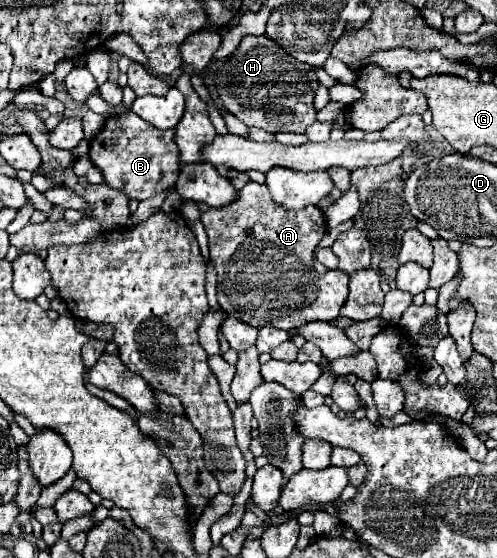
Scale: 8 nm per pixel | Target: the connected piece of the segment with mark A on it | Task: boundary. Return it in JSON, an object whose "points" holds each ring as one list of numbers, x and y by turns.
{"points":[[246,183,232,203,202,213,202,223,210,241,210,261,218,273,218,303,222,311,248,325,294,329,308,321,332,321,348,297,348,275,330,269,324,275,312,269,312,251,326,235,326,221,318,207,304,207,298,213,284,213,272,205,266,185]]}

